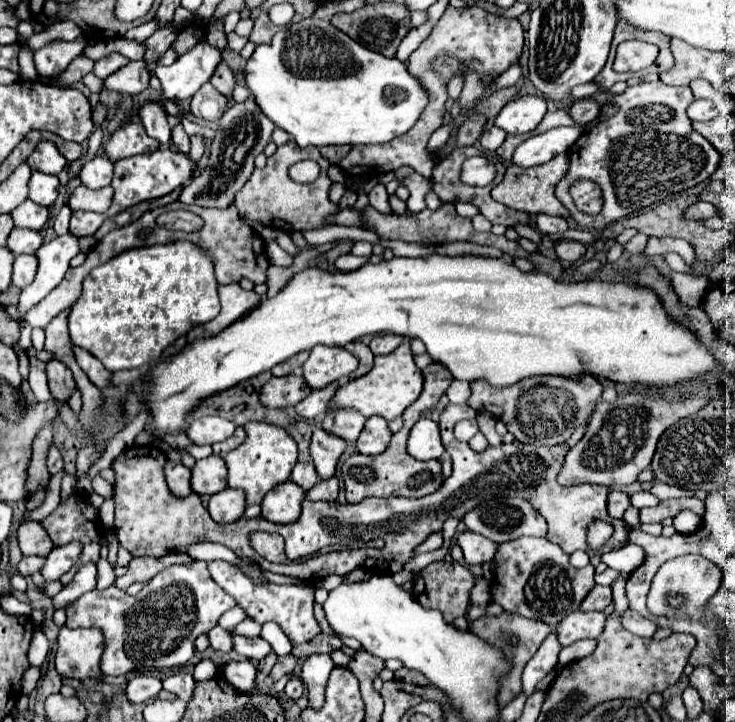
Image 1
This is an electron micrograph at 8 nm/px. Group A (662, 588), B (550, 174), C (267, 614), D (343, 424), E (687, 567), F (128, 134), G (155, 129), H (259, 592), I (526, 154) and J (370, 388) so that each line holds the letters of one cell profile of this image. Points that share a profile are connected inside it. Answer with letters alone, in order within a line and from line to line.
A E
B
C H
D
F
G
I
J

